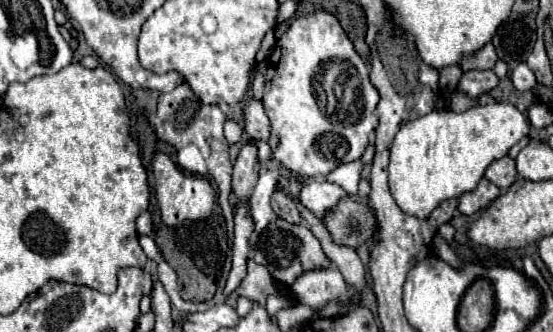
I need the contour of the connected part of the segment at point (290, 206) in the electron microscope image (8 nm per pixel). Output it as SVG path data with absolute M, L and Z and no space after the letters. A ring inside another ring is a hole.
M283 191L273 193L271 207L273 207L273 211L275 211L277 217L281 217L281 219L285 219L289 223L301 223L303 221L301 213L299 213L299 209L295 205L295 201L291 197L287 197Z

